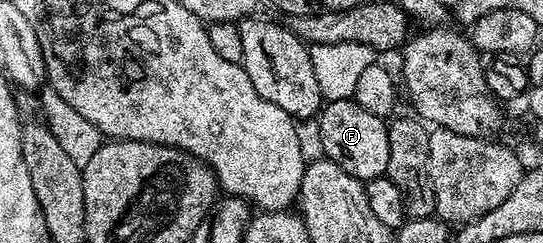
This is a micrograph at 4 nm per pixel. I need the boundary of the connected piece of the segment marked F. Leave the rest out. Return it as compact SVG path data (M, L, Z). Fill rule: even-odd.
M352 98L331 100L319 113L321 148L326 157L334 160L347 174L362 182L385 175L389 161L389 126L382 117L363 110Z

